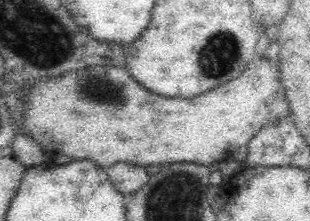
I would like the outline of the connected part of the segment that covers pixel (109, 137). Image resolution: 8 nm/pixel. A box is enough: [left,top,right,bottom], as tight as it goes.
[20,56,292,168]

